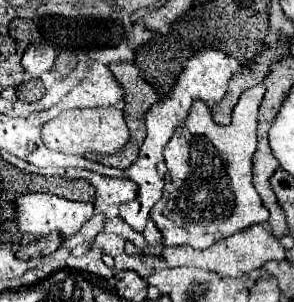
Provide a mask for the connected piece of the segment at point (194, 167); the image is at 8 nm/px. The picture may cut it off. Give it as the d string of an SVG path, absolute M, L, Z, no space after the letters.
M252 86L244 90L238 104L232 110L232 122L228 126L220 126L212 120L210 108L206 102L192 102L192 110L188 110L186 122L176 126L174 136L168 140L164 148L164 160L168 166L168 174L164 176L166 186L162 198L150 210L150 218L162 232L166 246L192 246L204 250L214 242L228 238L252 224L260 224L268 220L268 210L264 208L258 192L252 186L252 154L256 150L256 116L258 104L264 96L264 86Z

